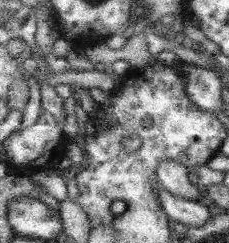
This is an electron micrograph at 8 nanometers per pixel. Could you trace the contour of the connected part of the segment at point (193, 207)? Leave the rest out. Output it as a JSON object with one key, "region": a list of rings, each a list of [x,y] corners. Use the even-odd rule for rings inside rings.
{"region":[[[160,182],[153,188],[160,200],[160,205],[167,213],[169,219],[179,222],[180,225],[200,227],[207,224],[212,217],[210,216],[208,207],[199,203],[198,200],[186,199],[185,197],[174,195]]]}

